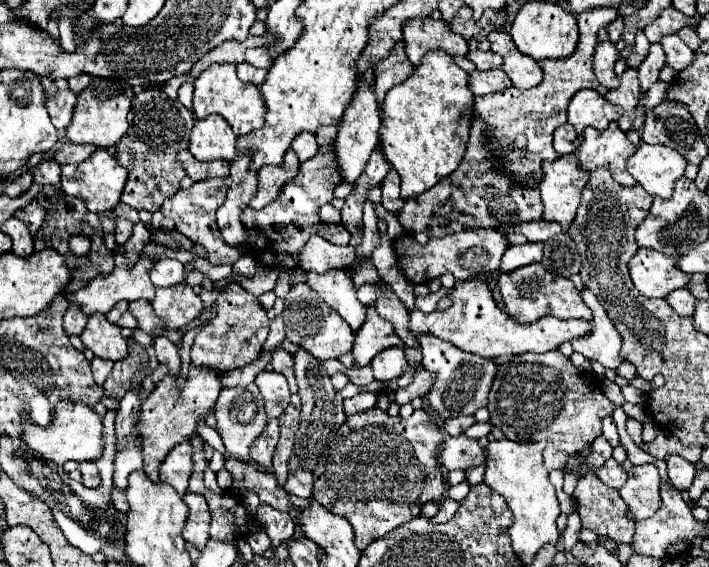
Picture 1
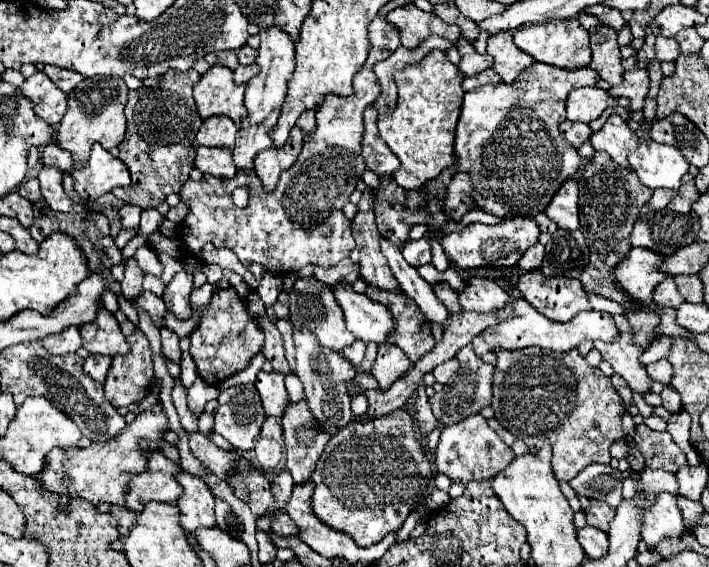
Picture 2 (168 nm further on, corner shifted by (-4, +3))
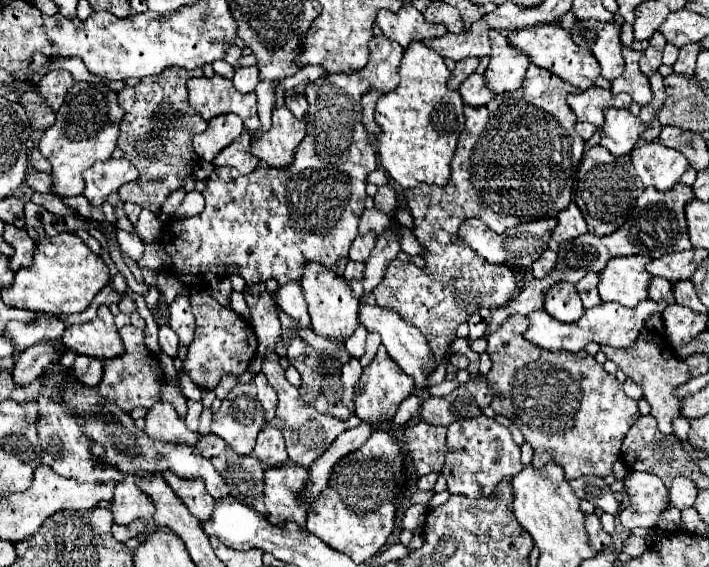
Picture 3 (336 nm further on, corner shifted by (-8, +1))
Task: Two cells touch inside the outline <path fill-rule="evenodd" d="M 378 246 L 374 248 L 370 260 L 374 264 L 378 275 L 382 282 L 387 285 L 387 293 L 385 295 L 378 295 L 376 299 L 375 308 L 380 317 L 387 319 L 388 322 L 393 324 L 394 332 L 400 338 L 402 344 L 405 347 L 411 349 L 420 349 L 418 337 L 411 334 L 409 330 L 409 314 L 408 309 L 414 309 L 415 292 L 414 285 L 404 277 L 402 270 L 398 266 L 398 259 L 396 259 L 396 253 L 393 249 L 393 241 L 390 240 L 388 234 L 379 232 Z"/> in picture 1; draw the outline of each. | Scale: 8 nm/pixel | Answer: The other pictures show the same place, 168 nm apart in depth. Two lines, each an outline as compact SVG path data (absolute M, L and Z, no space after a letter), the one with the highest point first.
M379 232L378 246L374 248L370 260L374 264L378 275L387 287L396 293L407 309L414 309L415 292L414 285L404 277L402 270L398 266L398 259L393 249L393 241L388 234Z
M389 287L386 288L385 295L378 295L375 308L380 317L387 319L393 324L394 332L400 338L405 347L411 349L420 349L418 337L411 334L409 330L408 309L402 303L396 293Z

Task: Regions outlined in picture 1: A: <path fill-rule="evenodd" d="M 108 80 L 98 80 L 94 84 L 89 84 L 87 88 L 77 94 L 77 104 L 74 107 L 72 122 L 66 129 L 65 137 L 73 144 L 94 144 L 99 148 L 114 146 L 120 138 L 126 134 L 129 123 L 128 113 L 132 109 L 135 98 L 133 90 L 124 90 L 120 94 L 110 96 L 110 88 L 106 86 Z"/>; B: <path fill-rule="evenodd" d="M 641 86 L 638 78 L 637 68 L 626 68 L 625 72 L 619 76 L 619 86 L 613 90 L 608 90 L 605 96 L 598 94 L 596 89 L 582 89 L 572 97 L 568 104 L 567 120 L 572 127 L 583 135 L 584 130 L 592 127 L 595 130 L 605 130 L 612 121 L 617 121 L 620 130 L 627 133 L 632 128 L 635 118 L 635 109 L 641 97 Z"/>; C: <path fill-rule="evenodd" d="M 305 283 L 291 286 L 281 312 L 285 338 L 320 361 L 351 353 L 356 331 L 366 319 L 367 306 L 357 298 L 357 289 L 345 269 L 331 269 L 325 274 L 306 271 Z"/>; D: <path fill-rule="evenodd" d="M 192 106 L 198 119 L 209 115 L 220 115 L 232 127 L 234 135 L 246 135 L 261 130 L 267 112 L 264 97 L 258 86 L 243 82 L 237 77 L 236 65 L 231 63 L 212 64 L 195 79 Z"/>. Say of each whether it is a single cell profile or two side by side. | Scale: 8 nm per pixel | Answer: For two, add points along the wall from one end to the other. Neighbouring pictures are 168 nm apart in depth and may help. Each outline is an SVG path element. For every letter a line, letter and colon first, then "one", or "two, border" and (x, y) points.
A: one
B: two, border (603, 97), (611, 103), (616, 103), (623, 111), (617, 120)
C: two, border (304, 283), (333, 309), (354, 333)
D: one

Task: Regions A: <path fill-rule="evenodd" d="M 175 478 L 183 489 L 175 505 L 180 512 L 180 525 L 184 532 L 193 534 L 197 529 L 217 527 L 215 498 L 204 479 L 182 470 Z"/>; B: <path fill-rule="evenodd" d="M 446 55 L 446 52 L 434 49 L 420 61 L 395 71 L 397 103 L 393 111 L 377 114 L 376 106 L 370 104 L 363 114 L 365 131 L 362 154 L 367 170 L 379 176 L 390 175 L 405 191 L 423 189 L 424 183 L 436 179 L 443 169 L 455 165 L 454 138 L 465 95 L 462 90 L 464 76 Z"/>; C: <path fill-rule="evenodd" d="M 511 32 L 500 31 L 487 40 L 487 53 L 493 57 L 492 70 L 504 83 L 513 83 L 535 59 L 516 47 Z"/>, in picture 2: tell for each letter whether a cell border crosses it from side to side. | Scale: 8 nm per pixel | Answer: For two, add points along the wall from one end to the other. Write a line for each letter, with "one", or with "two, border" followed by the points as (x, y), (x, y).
A: one
B: two, border (378, 114), (376, 118), (378, 134), (398, 160), (398, 165), (391, 175)
C: one

